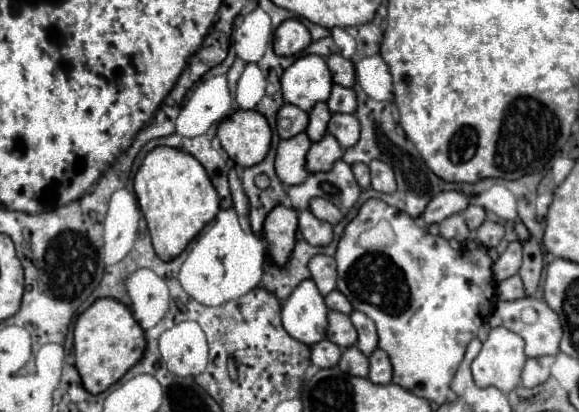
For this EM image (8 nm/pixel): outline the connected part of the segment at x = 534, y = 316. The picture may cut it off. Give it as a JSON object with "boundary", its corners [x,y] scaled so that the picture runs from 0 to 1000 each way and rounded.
{"boundary":[[[896,723],[896,728],[862,728],[855,738],[855,752],[845,767],[845,791],[872,791],[876,801],[886,801],[907,825],[907,859],[914,869],[927,864],[945,864],[945,859],[962,859],[965,854],[965,830],[969,830],[969,782],[955,752],[941,738],[941,728],[931,723]]]}

